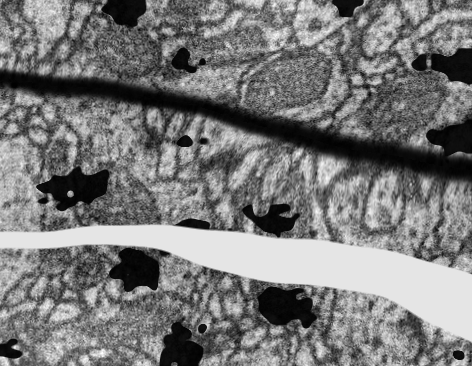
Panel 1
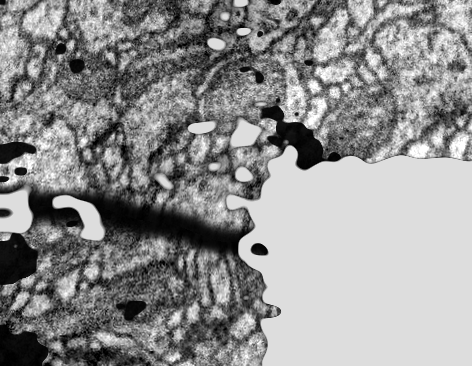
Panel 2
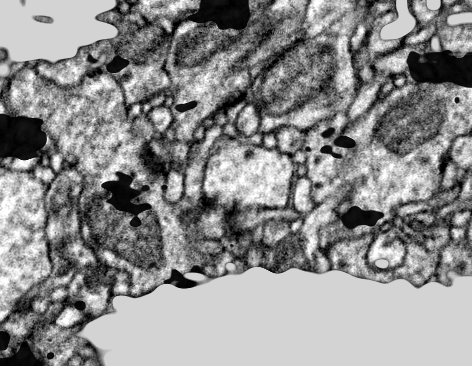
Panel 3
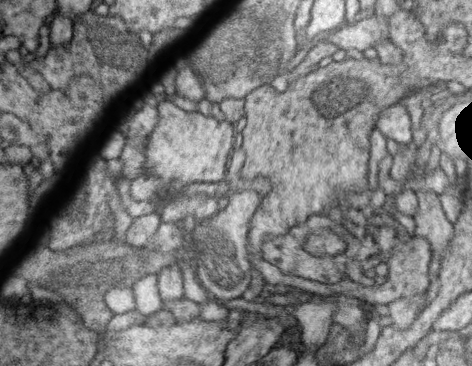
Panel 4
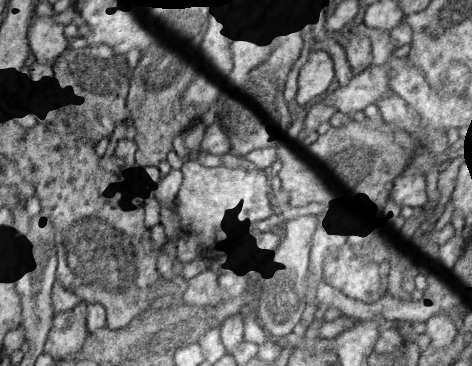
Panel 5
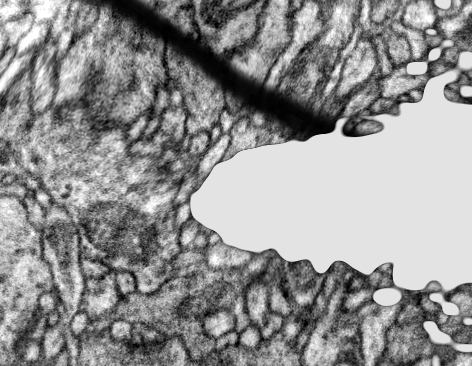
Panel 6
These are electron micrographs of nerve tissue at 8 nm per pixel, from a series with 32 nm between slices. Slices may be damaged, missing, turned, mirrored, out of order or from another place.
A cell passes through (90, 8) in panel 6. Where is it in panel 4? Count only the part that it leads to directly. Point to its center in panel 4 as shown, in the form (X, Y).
(61, 29)

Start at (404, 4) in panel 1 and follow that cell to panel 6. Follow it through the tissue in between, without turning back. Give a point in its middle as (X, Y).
(398, 49)

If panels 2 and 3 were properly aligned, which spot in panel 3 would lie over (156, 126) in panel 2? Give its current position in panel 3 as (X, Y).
(207, 97)

